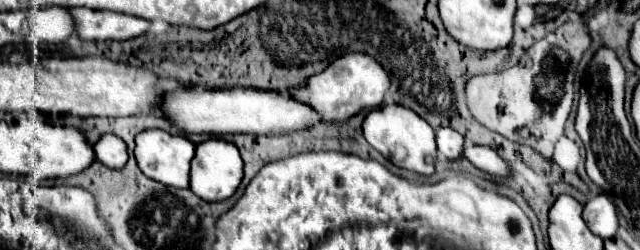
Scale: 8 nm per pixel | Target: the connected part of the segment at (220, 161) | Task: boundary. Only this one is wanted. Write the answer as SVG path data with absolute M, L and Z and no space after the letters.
M209 139L197 145L195 157L191 161L191 183L189 183L189 189L197 197L205 201L229 199L237 191L241 179L243 179L243 161L239 149L233 143L223 139Z

